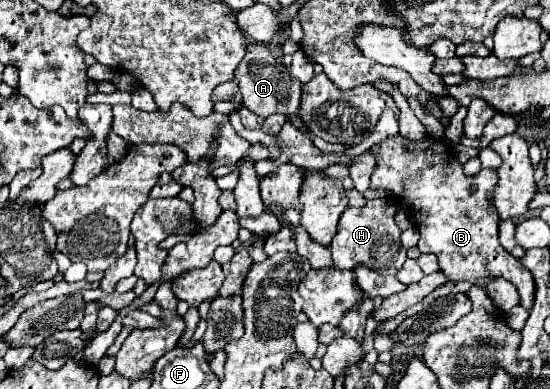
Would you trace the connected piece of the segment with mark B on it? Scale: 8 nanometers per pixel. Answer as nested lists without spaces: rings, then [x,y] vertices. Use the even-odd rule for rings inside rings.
[[[400,134],[386,138],[372,152],[378,158],[378,166],[372,174],[372,188],[384,188],[394,198],[404,200],[418,232],[418,248],[422,254],[436,254],[440,272],[450,282],[474,280],[474,278],[506,278],[520,292],[520,306],[530,310],[534,304],[534,278],[520,264],[518,258],[510,256],[498,242],[498,212],[492,206],[492,190],[496,186],[496,170],[480,170],[468,178],[462,174],[452,148],[440,140],[424,138],[412,142]]]

